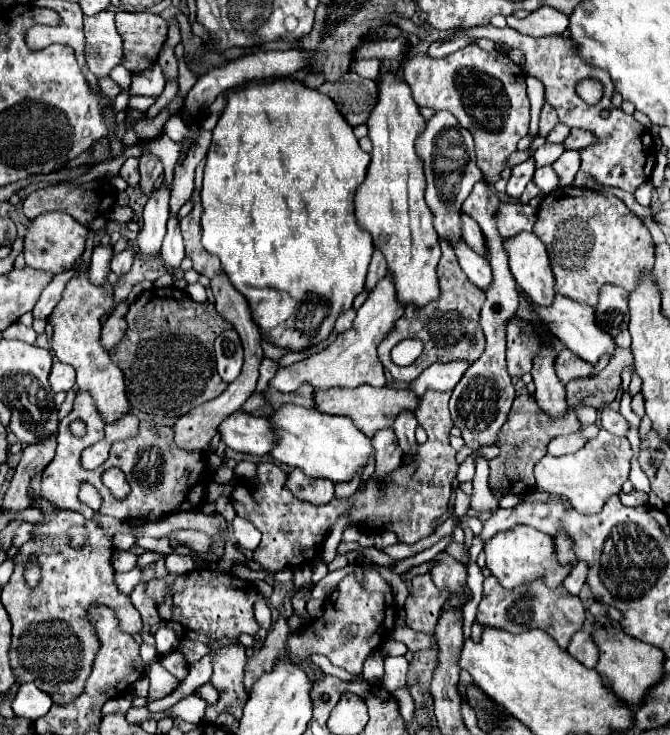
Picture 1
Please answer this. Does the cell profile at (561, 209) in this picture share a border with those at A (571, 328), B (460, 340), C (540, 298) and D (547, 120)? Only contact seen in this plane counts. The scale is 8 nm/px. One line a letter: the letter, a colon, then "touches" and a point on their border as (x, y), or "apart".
A: touches (575, 300)
B: apart
C: touches (549, 259)
D: apart

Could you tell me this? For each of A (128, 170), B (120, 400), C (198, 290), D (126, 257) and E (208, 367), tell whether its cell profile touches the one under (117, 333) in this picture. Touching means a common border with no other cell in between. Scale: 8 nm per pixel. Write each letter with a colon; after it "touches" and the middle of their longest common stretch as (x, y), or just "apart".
A: apart
B: touches (100, 339)
C: apart
D: apart
E: touches (126, 328)

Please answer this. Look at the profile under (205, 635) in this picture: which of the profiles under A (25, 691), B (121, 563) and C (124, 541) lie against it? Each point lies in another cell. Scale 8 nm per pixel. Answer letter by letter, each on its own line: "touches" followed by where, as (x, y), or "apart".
A: apart
B: apart
C: apart

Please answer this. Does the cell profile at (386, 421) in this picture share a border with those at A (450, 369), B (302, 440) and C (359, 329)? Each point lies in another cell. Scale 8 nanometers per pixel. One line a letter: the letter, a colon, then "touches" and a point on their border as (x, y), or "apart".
A: touches (414, 392)
B: touches (346, 417)
C: touches (350, 388)

